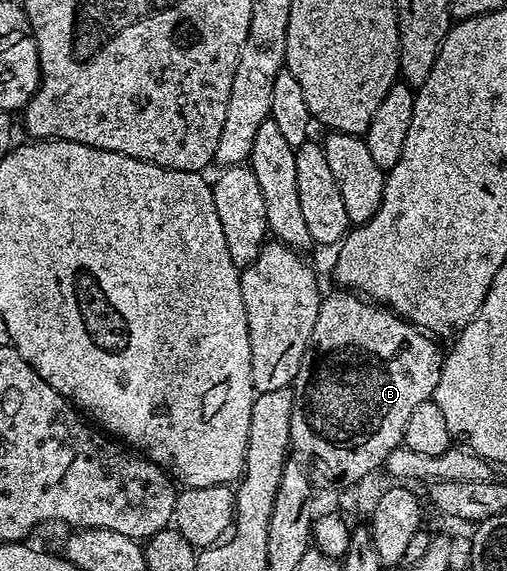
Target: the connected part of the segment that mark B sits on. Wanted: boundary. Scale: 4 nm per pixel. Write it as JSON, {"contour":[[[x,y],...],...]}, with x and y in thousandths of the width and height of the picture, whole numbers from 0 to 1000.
{"contour":[[[694,508],[661,510],[651,513],[649,518],[645,513],[633,524],[627,553],[619,557],[619,578],[611,585],[611,599],[596,620],[596,634],[588,641],[588,655],[572,674],[576,695],[580,697],[580,718],[572,725],[572,792],[625,842],[629,842],[627,839],[665,841],[665,849],[680,851],[704,848],[710,839],[722,835],[722,830],[755,821],[757,806],[763,799],[777,786],[795,779],[801,737],[809,732],[811,722],[821,713],[832,711],[832,704],[854,699],[860,692],[860,678],[868,660],[868,644],[876,637],[876,623],[872,622],[872,609],[868,616],[866,606],[852,597],[858,594],[846,583],[783,553],[771,539],[759,539],[740,529],[728,529]]]}

